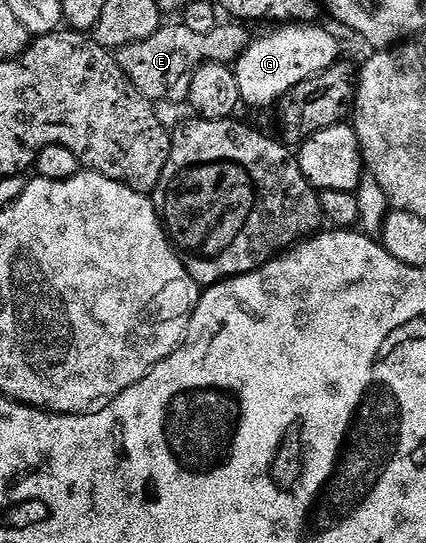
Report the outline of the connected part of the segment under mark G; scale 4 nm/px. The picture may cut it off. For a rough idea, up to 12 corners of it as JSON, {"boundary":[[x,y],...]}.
{"boundary":[[283,23],[233,68],[244,106],[274,106],[340,60],[319,23]]}

